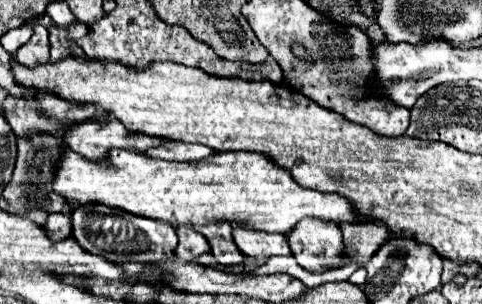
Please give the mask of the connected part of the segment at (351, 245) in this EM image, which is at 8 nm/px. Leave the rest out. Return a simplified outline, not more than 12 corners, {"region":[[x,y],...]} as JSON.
{"region":[[341,222],[345,256],[365,264],[389,238],[377,222]]}

